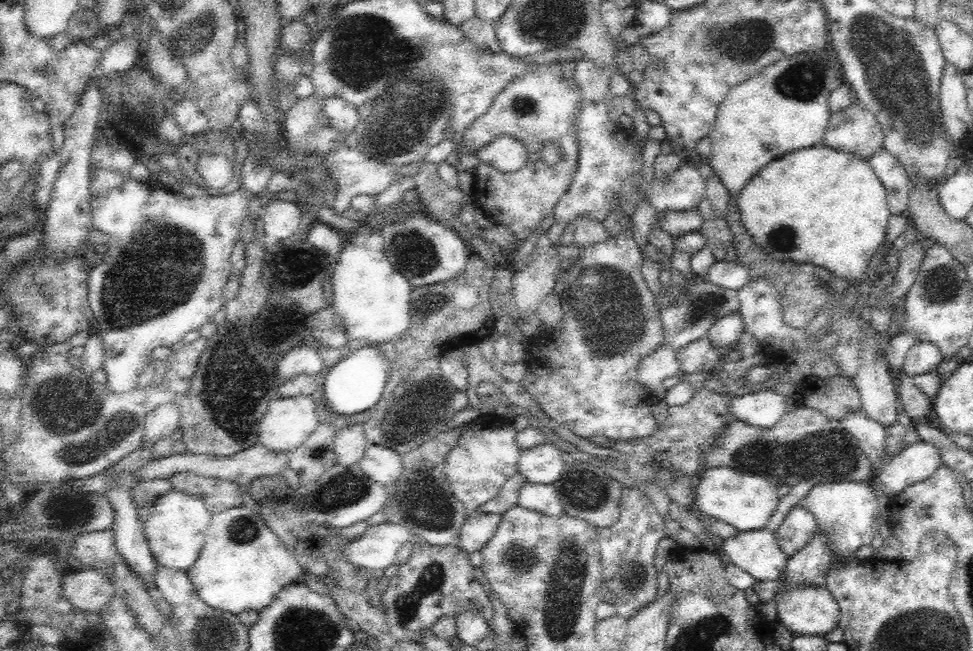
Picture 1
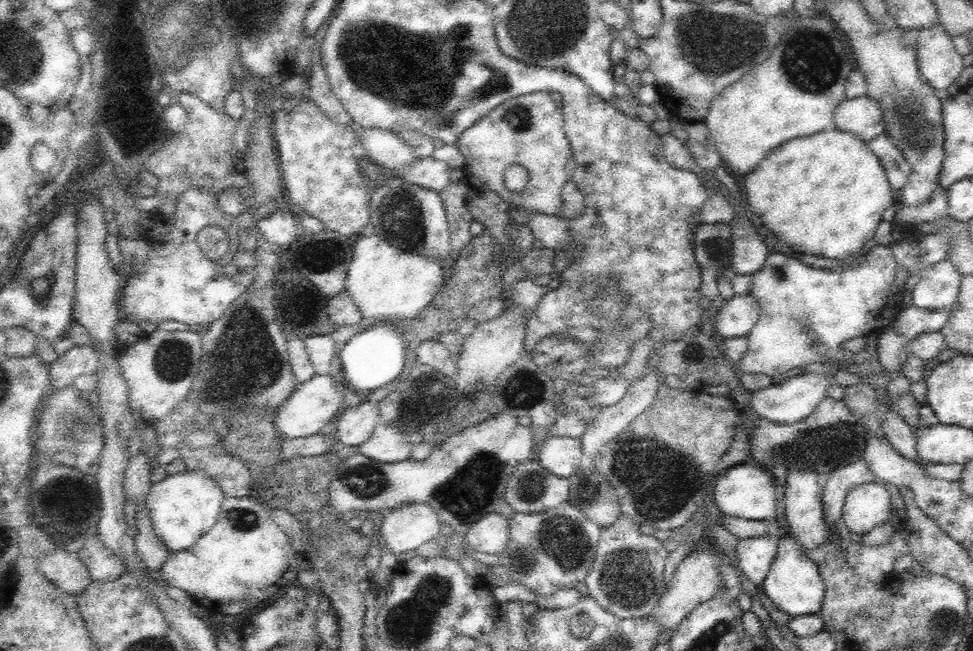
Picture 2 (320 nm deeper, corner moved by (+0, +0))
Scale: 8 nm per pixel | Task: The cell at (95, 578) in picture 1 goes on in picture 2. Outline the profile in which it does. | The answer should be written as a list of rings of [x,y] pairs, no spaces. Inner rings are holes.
[[[52,549],[40,557],[39,571],[62,592],[78,596],[93,581],[88,567],[76,553]]]

